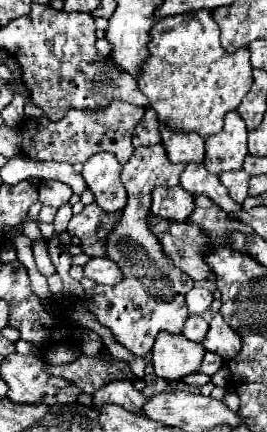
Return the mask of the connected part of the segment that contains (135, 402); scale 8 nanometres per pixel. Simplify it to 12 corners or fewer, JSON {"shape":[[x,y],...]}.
{"shape":[[131,380],[109,382],[93,394],[95,406],[119,404],[137,412],[147,398]]}

